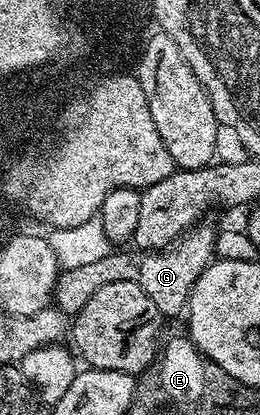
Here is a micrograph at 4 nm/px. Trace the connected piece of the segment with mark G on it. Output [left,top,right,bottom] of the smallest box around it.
[53,223,217,318]

